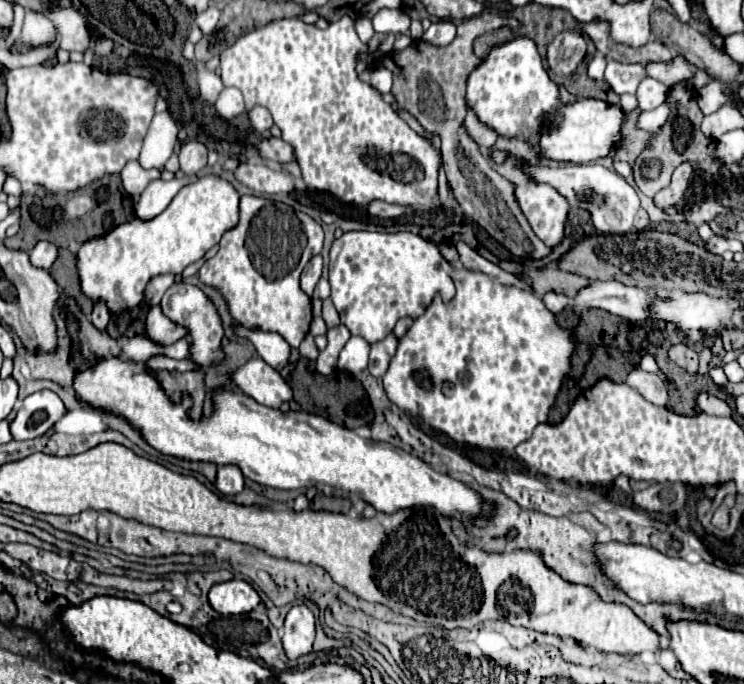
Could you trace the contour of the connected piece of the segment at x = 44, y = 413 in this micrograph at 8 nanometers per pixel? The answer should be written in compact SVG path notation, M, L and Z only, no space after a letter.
M40 390L40 392L34 392L30 396L24 398L22 406L18 408L16 412L16 418L10 422L10 434L14 440L30 440L30 438L38 438L42 436L44 432L48 432L54 422L58 418L62 418L66 414L66 408L62 404L62 400L52 392L52 390Z

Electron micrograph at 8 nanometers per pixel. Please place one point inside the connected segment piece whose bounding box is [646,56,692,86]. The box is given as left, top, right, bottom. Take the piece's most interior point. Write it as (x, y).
(670, 73)

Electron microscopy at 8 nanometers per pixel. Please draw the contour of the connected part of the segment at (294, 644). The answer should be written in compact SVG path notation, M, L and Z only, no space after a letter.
M300 604L290 608L282 632L282 646L290 660L296 660L312 652L314 628L316 628L316 618L308 606Z

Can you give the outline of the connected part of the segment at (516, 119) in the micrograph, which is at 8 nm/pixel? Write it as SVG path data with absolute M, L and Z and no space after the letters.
M516 36L510 42L490 48L488 56L466 80L466 104L474 110L478 120L498 136L520 138L534 146L540 140L546 116L554 114L562 106L558 84L550 80L536 44L528 36Z

